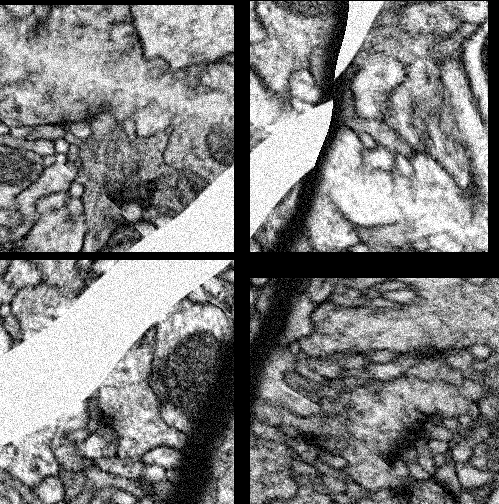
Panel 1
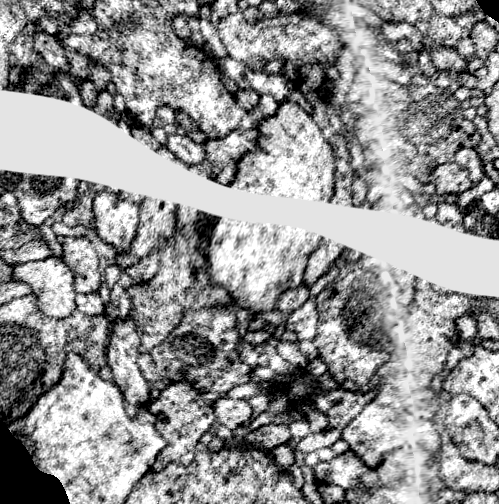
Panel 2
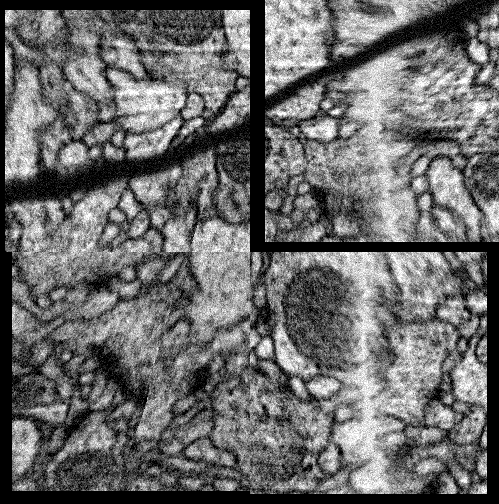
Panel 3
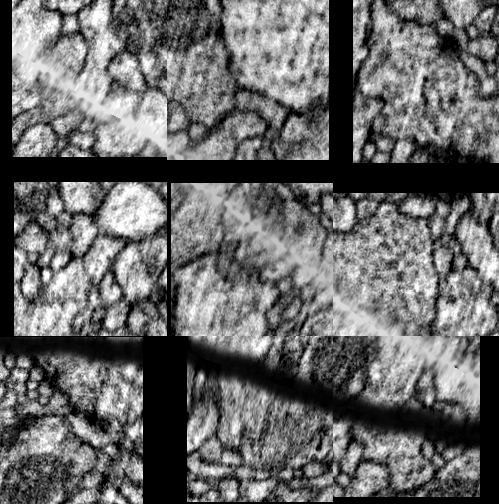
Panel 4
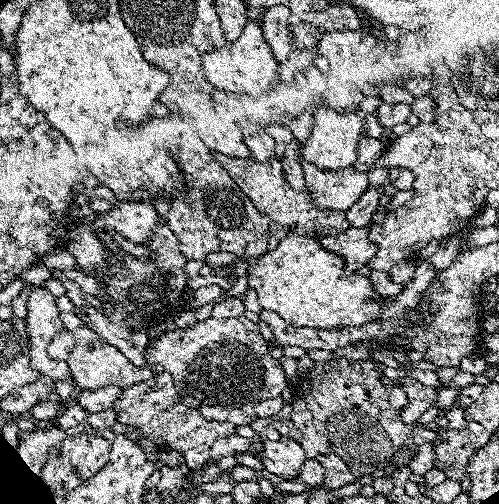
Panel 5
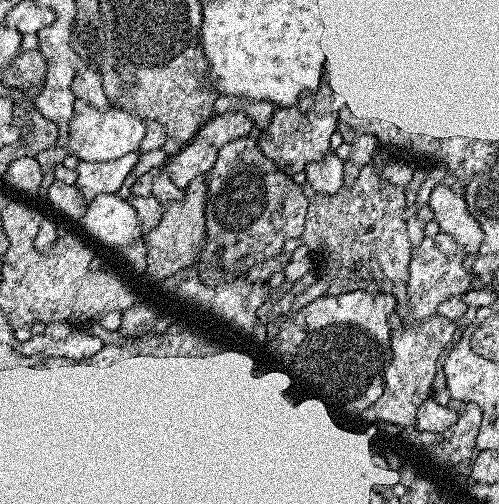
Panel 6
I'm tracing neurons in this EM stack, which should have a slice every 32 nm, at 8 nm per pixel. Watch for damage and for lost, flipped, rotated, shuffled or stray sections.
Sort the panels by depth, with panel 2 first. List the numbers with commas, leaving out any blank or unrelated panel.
2, 5, 1, 3, 6, 4

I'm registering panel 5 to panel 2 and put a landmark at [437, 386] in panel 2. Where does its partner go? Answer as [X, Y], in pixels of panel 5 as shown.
[119, 429]

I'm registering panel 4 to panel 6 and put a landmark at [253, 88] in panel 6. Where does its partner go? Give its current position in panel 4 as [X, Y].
[268, 89]

